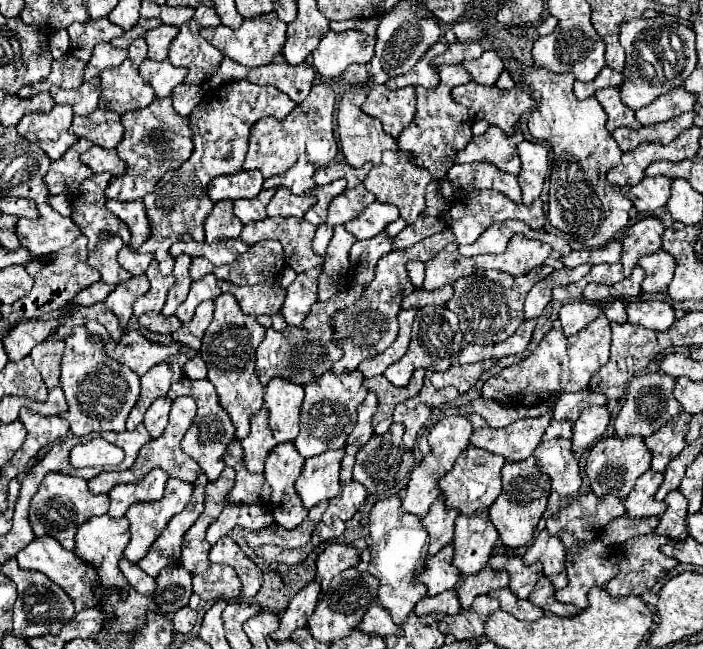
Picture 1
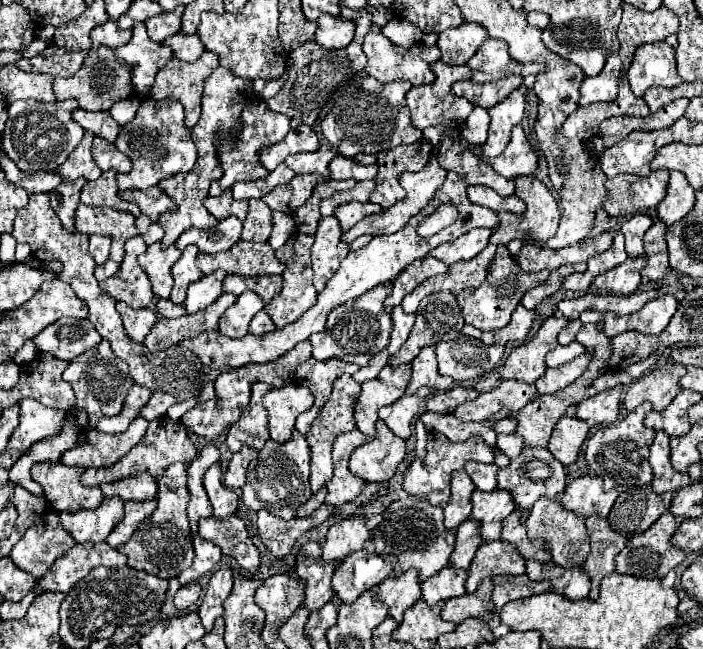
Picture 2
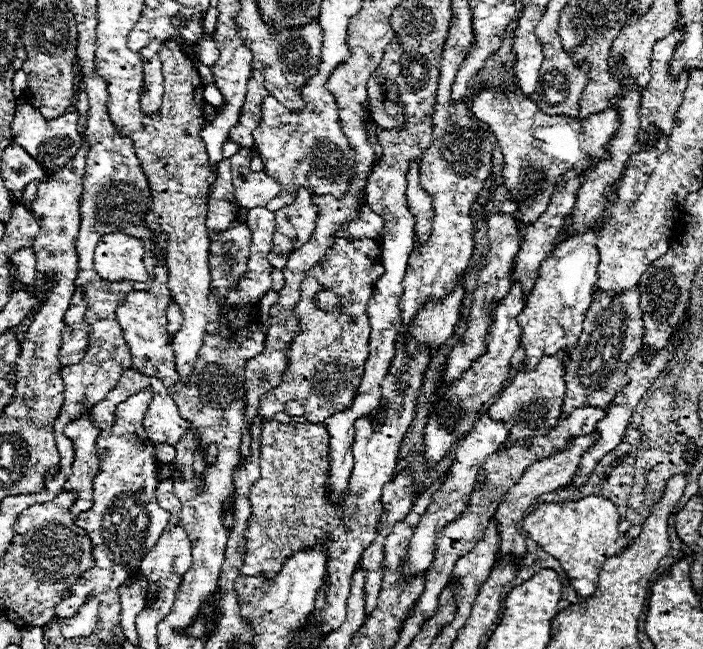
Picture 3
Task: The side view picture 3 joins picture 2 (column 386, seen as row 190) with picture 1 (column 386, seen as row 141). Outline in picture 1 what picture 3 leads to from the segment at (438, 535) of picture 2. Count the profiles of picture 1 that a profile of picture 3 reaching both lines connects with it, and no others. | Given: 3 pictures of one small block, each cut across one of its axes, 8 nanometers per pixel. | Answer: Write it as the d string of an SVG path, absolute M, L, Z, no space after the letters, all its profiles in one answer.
M400 498L378 500L370 512L370 538L372 538L372 560L368 572L380 580L378 600L390 612L392 620L400 626L414 610L416 602L426 596L426 588L412 580L414 570L422 570L428 556L428 532L424 530L418 516L410 516L402 510Z

